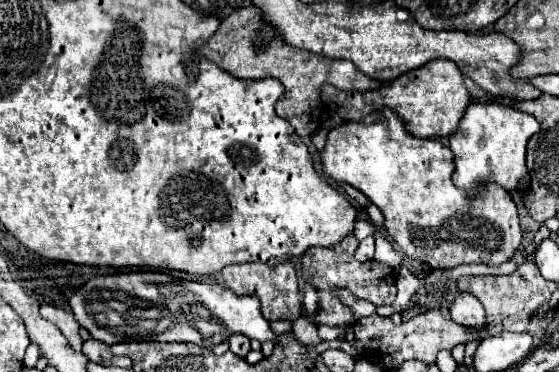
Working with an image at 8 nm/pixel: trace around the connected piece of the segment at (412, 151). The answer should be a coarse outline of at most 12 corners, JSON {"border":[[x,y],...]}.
{"border":[[393,109],[333,127],[325,177],[433,269],[499,267],[511,195],[451,183],[451,149]]}

